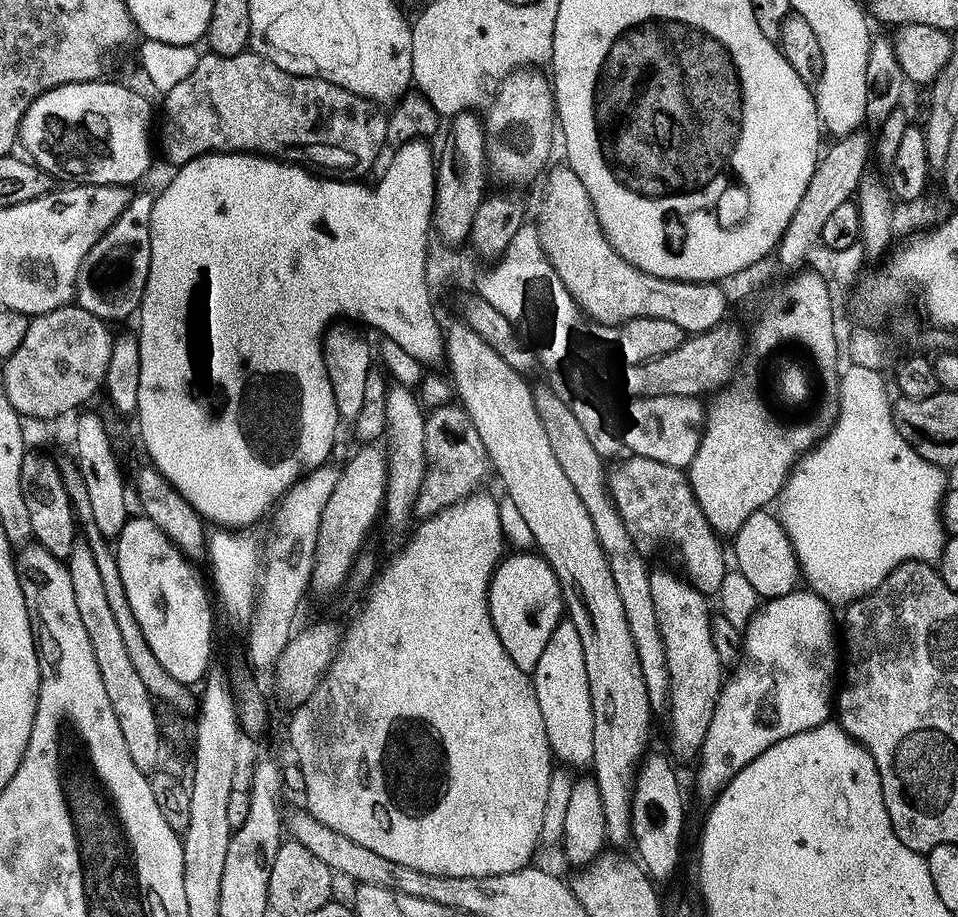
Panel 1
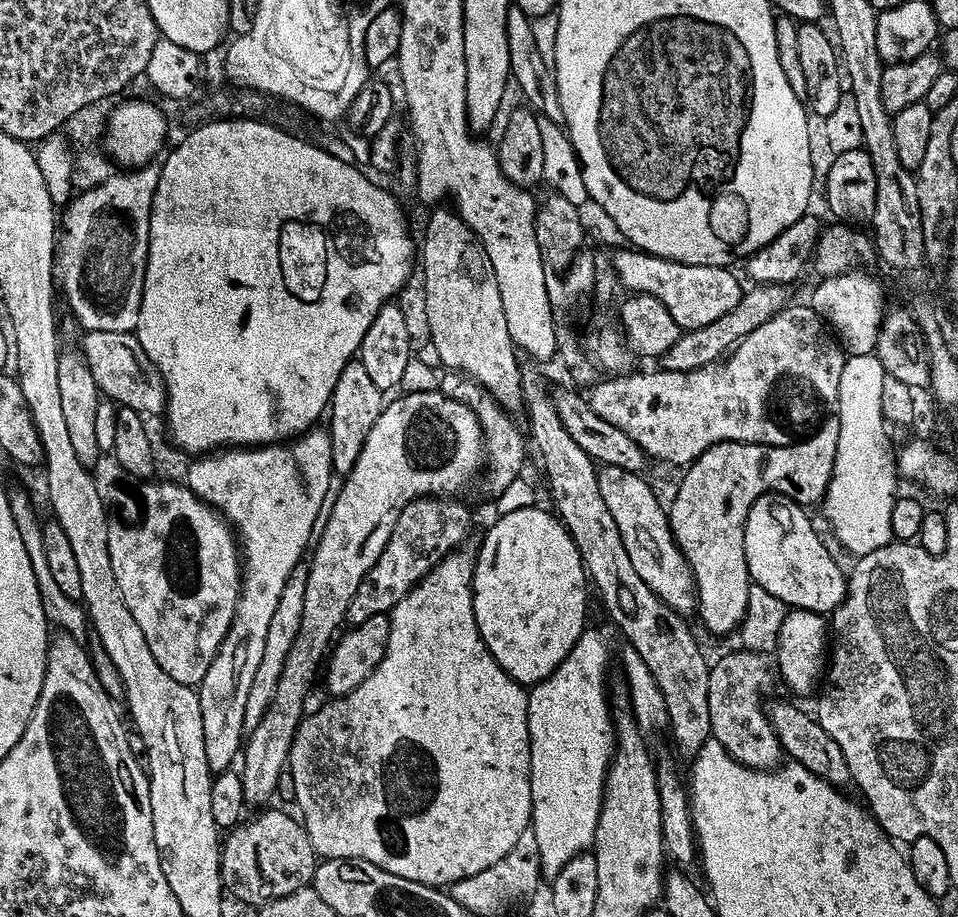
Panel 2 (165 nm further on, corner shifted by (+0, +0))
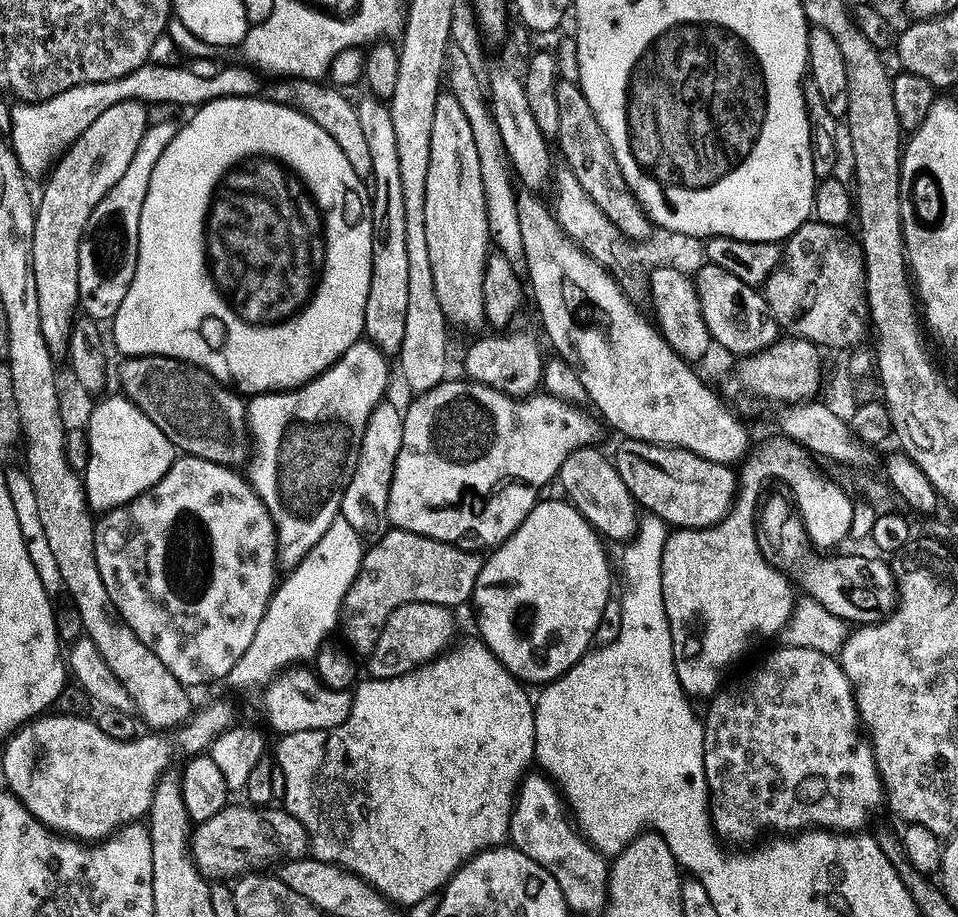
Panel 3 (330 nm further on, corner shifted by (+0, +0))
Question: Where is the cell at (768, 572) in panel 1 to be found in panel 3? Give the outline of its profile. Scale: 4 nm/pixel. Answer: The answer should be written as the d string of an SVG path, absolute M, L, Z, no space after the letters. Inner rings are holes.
M787 495L784 496L772 496L768 501L765 499L758 508L756 537L764 557L775 568L793 568L796 571L795 583L800 583L811 599L826 606L826 610L830 610L849 625L871 626L890 616L897 604L895 571L891 567L888 569L882 561L875 560L872 556L816 554L811 560L808 557L810 541L804 529L804 522L799 515L794 514L793 501Z

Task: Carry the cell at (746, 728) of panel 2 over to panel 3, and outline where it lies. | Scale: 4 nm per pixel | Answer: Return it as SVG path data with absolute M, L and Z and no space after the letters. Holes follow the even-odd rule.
M776 646L757 668L750 669L741 680L730 684L721 687L720 691L707 701L708 713L703 713L702 716L704 777L708 783L708 807L716 839L728 846L752 846L761 839L759 836L763 834L764 828L773 828L776 831L773 833L776 834L795 834L801 830L831 830L856 834L867 829L864 827L867 826L872 811L882 804L882 781L880 772L876 769L876 755L873 754L871 743L862 731L860 712L856 708L856 694L842 670L839 659L836 656L822 654L818 650Z

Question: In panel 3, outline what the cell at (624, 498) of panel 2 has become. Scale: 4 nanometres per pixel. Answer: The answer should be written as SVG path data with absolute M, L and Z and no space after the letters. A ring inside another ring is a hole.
M589 446L571 452L566 462L562 462L558 484L564 487L563 495L592 523L601 537L627 542L636 535L638 503L627 489L615 463L609 457L607 460L598 449Z

